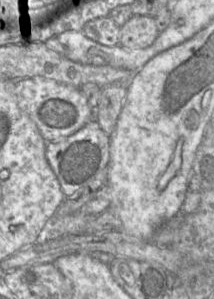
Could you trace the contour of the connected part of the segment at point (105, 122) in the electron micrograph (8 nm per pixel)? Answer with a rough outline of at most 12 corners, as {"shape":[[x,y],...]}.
{"shape":[[126,86],[101,87],[94,119],[108,136],[114,132]]}

